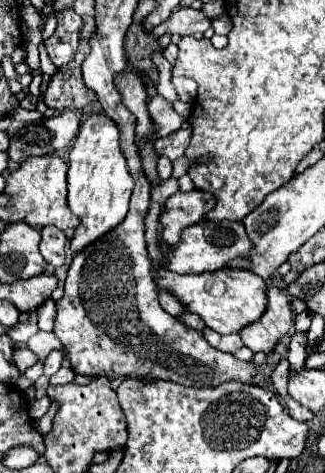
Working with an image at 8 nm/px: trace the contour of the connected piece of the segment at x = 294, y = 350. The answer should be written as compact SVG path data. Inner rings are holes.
M298 331L290 337L290 345L288 345L288 359L290 359L290 369L300 371L304 367L306 361L306 331Z

